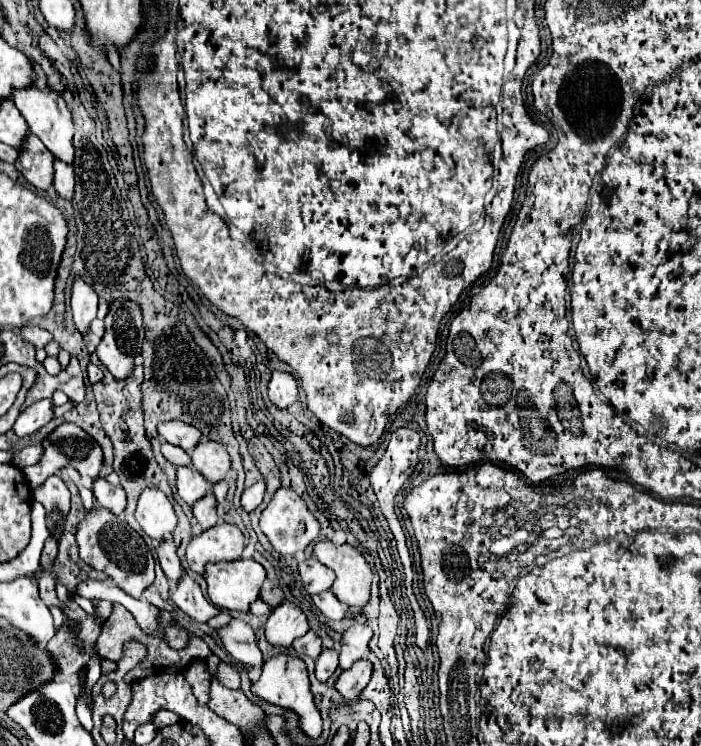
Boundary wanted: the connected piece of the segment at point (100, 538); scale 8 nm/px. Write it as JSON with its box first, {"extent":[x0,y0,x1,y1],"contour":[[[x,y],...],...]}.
{"extent":[76,507,154,599],"contour":[[[94,507],[84,515],[76,529],[76,543],[80,547],[80,559],[94,569],[106,573],[122,591],[138,599],[142,591],[154,581],[154,557],[144,539],[122,519],[102,507]]]}

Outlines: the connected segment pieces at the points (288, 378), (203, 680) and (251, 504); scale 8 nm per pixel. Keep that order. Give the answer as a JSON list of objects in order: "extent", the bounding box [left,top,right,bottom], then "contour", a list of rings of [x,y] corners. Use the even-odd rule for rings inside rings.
[{"extent":[268,371,298,409],"contour":[[[274,371],[268,383],[268,395],[278,409],[288,409],[292,403],[298,401],[298,383],[290,373]]]},{"extent":[184,661,210,705],"contour":[[[204,661],[190,663],[190,667],[184,671],[184,677],[190,683],[192,692],[194,692],[198,703],[200,705],[207,705],[210,699],[210,674],[206,663]]]},{"extent":[242,481,266,513],"contour":[[[258,481],[258,483],[254,483],[252,487],[248,487],[244,491],[244,495],[242,495],[242,507],[244,507],[246,513],[254,511],[262,503],[264,491],[266,491],[266,483],[264,481]]]}]

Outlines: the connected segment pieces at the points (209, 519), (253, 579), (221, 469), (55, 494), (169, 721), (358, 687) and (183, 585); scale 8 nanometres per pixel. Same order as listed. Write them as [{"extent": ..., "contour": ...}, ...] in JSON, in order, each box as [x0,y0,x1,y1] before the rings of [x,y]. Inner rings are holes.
[{"extent":[194,493,218,531],"contour":[[[208,493],[206,497],[202,497],[200,501],[196,501],[194,503],[194,517],[198,519],[198,523],[202,525],[202,529],[206,531],[206,529],[210,529],[210,527],[214,527],[216,523],[218,523],[218,513],[216,513],[216,499],[214,499],[214,495],[212,493]]]},{"extent":[204,559,266,613],"contour":[[[238,559],[208,565],[204,579],[208,583],[208,597],[218,609],[248,613],[248,605],[260,595],[266,571],[254,559]]]},{"extent":[192,439,230,483],"contour":[[[202,439],[192,453],[192,463],[208,481],[218,483],[230,469],[230,455],[218,441]]]},{"extent":[34,475,70,531],"contour":[[[52,475],[42,487],[38,487],[34,491],[34,499],[40,501],[46,509],[48,531],[56,531],[58,523],[52,519],[52,513],[58,511],[60,517],[66,517],[70,511],[70,491],[68,491],[66,483],[58,475]]]},{"extent":[154,711,180,729],"contour":[[[158,711],[156,717],[154,717],[154,723],[158,725],[158,729],[162,729],[162,727],[166,727],[166,725],[174,725],[174,723],[178,723],[178,721],[180,721],[180,717],[172,717],[170,711]]]},{"extent":[334,659,372,701],"contour":[[[360,659],[350,669],[340,673],[334,687],[340,691],[340,695],[346,701],[354,701],[354,699],[360,697],[362,689],[368,685],[370,673],[372,673],[372,663],[368,659]]]},{"extent":[170,573,220,623],"contour":[[[186,573],[182,575],[182,581],[170,589],[170,599],[176,603],[180,611],[184,611],[188,617],[200,623],[206,623],[210,617],[220,613],[210,601],[204,599],[200,585]]]}]

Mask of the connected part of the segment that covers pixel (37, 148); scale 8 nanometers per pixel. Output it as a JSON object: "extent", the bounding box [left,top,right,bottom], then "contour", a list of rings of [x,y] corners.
{"extent":[16,135,54,191],"contour":[[[30,135],[26,145],[20,149],[16,169],[36,189],[48,191],[54,183],[54,157],[48,153],[48,149],[44,149],[44,143],[36,135]]]}

